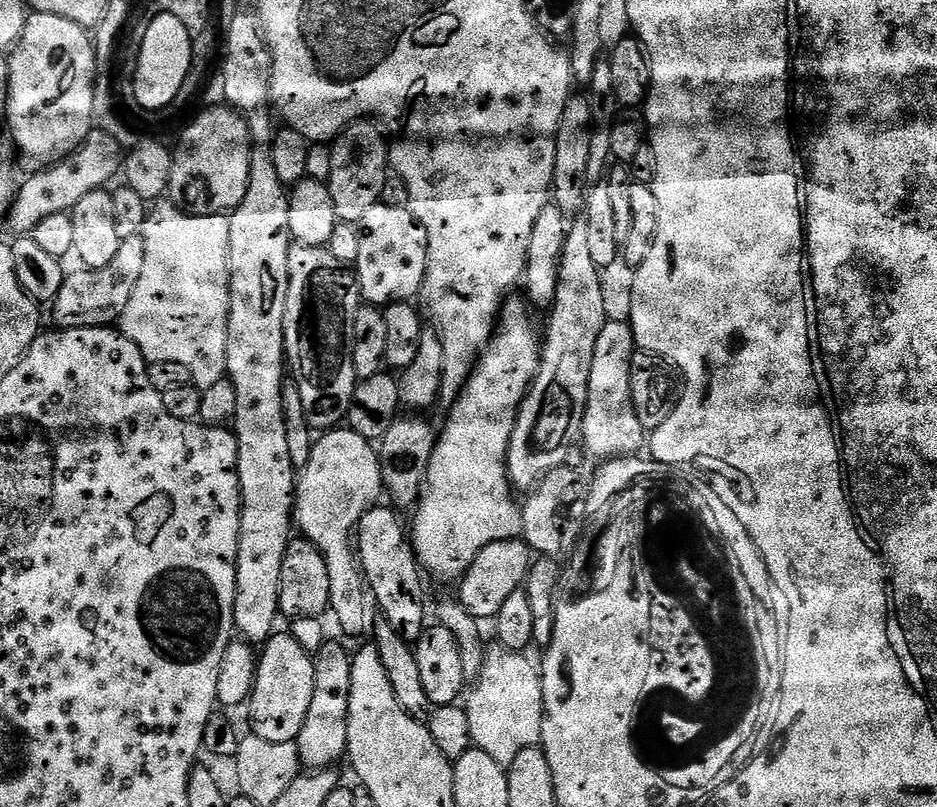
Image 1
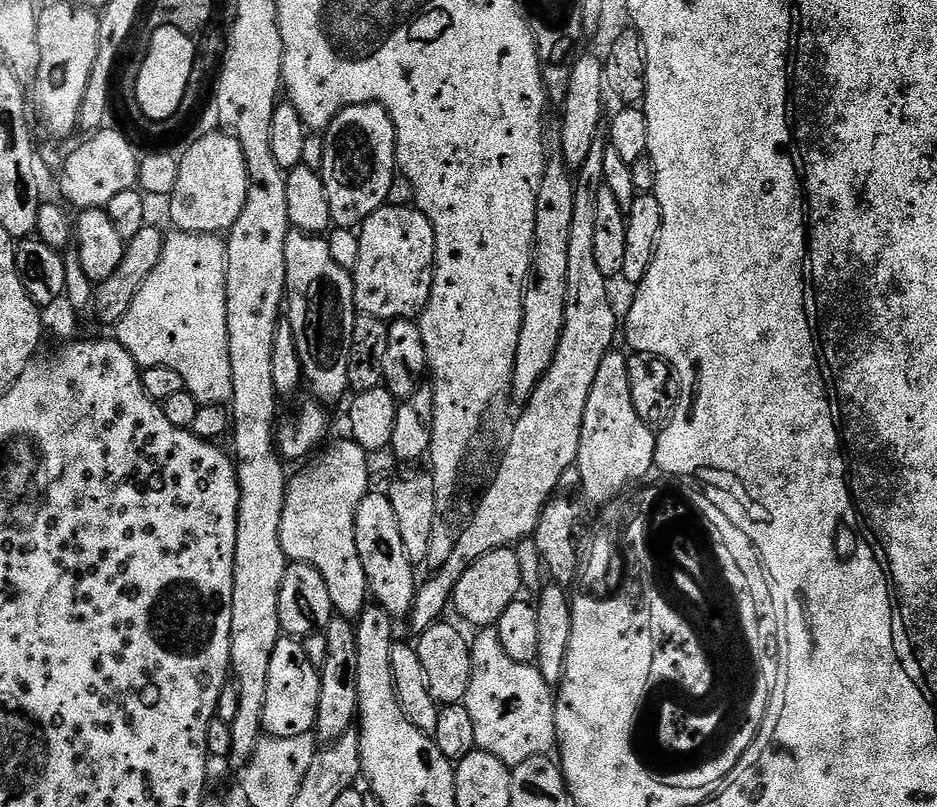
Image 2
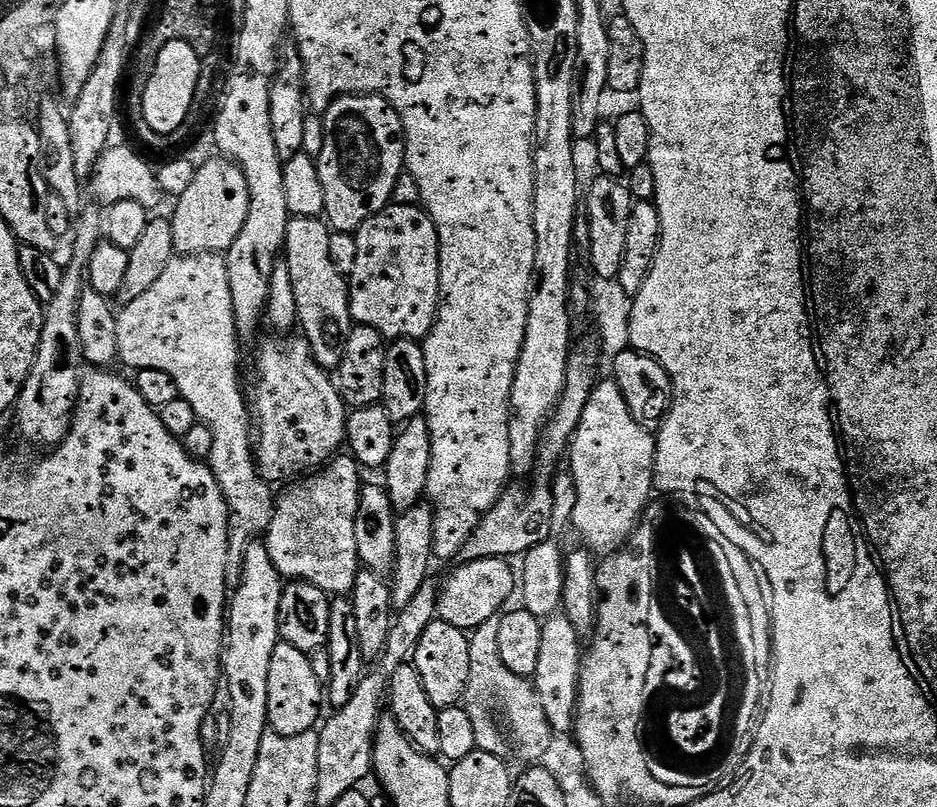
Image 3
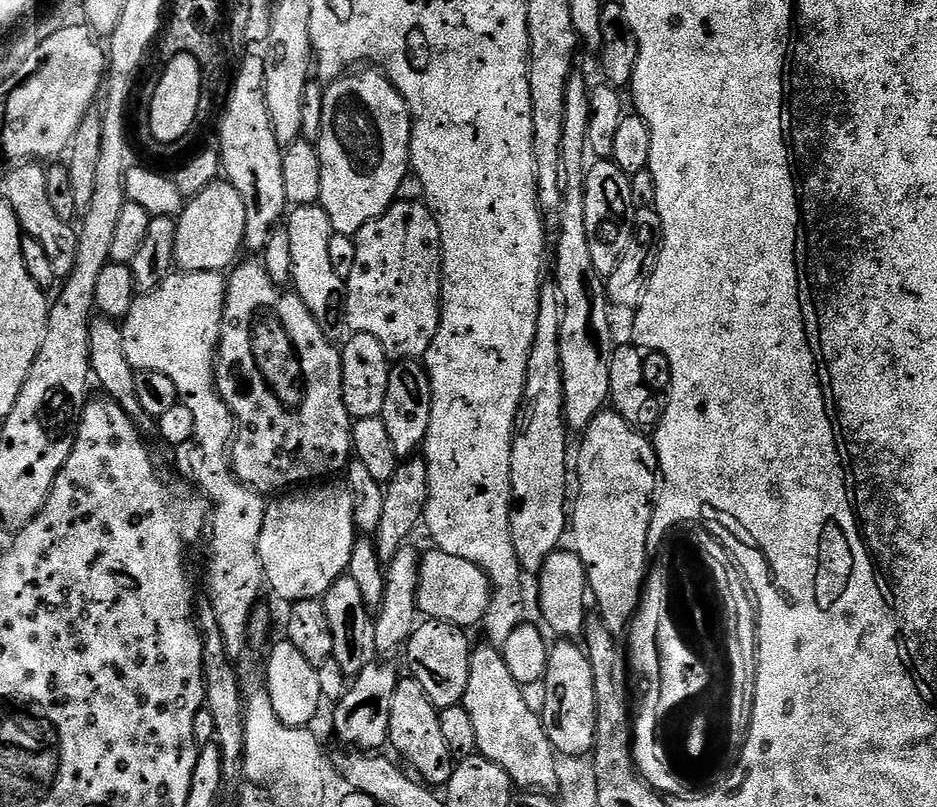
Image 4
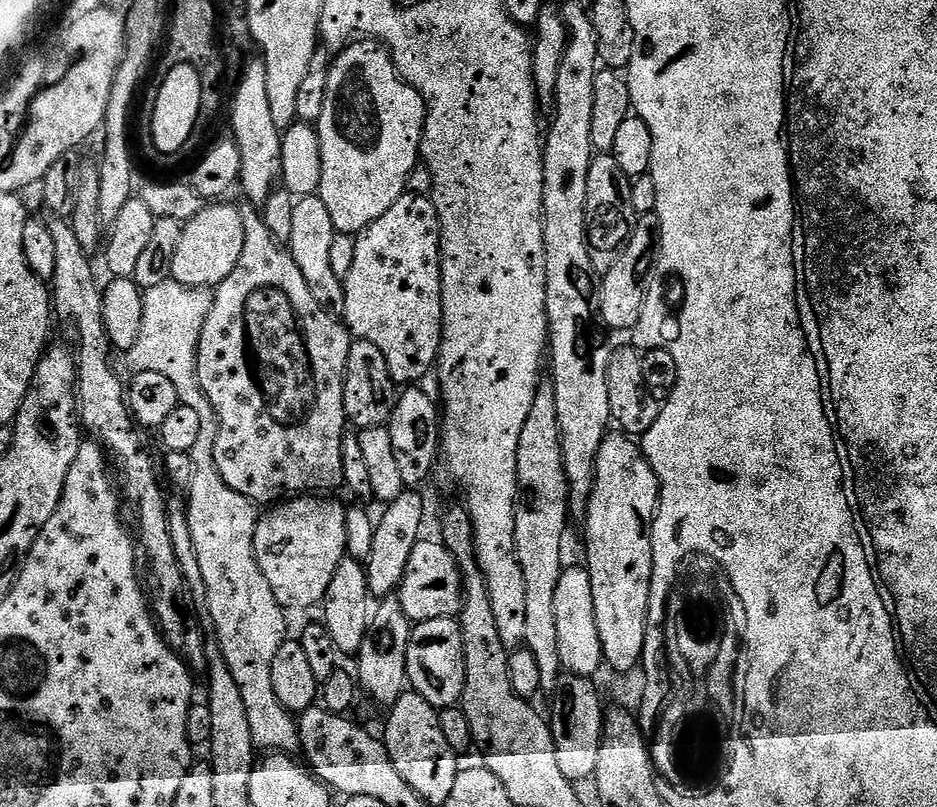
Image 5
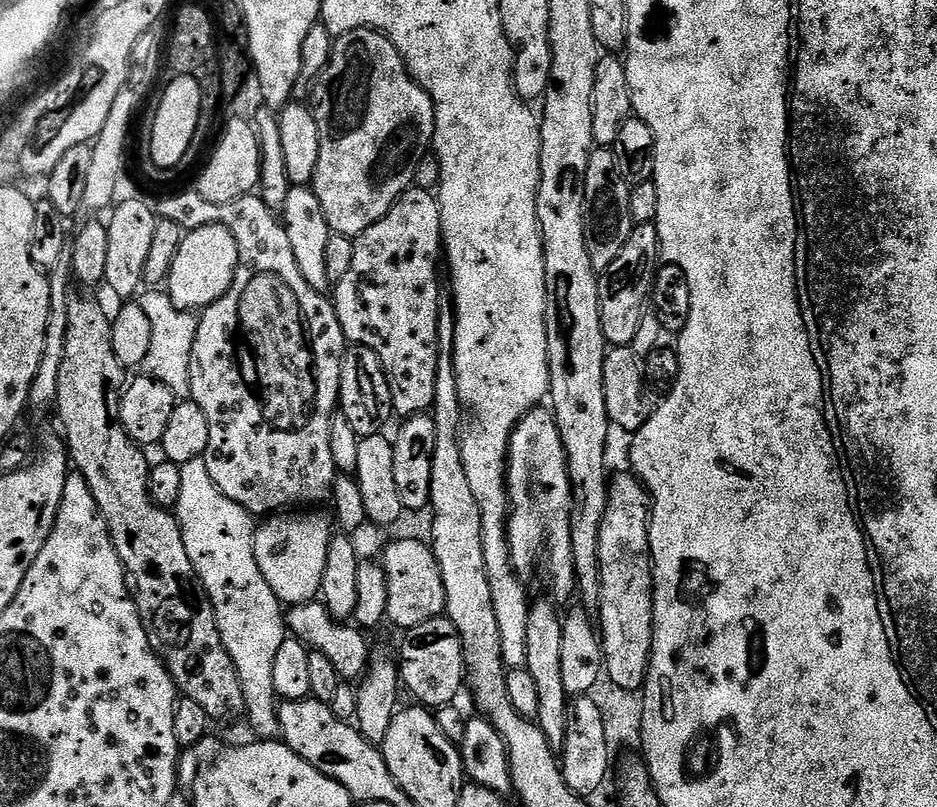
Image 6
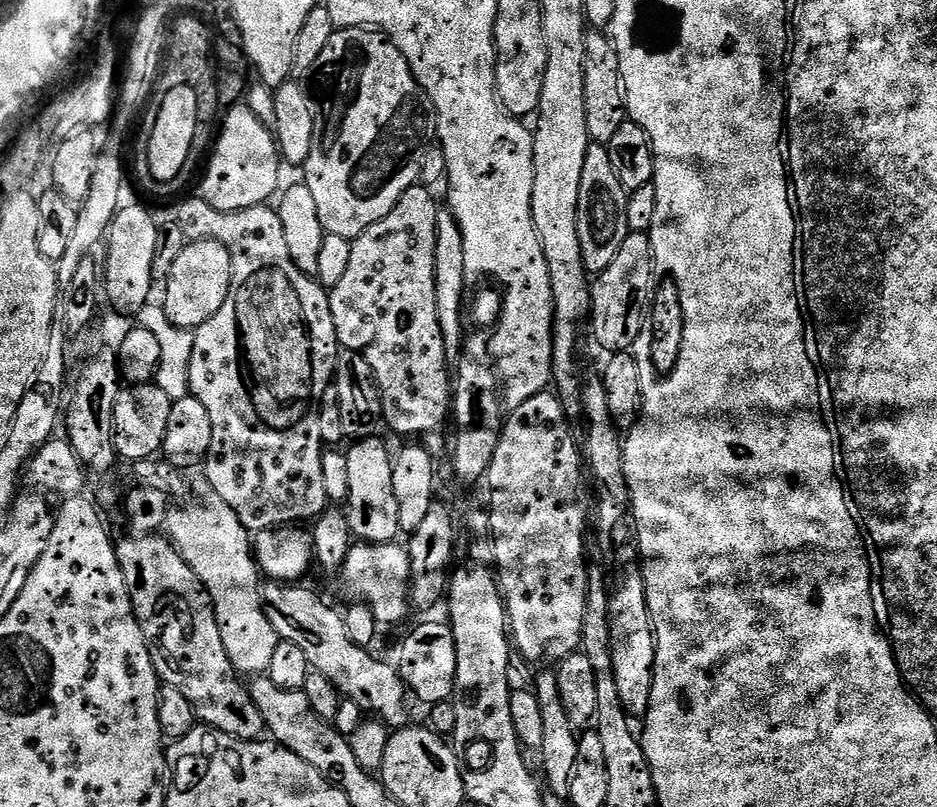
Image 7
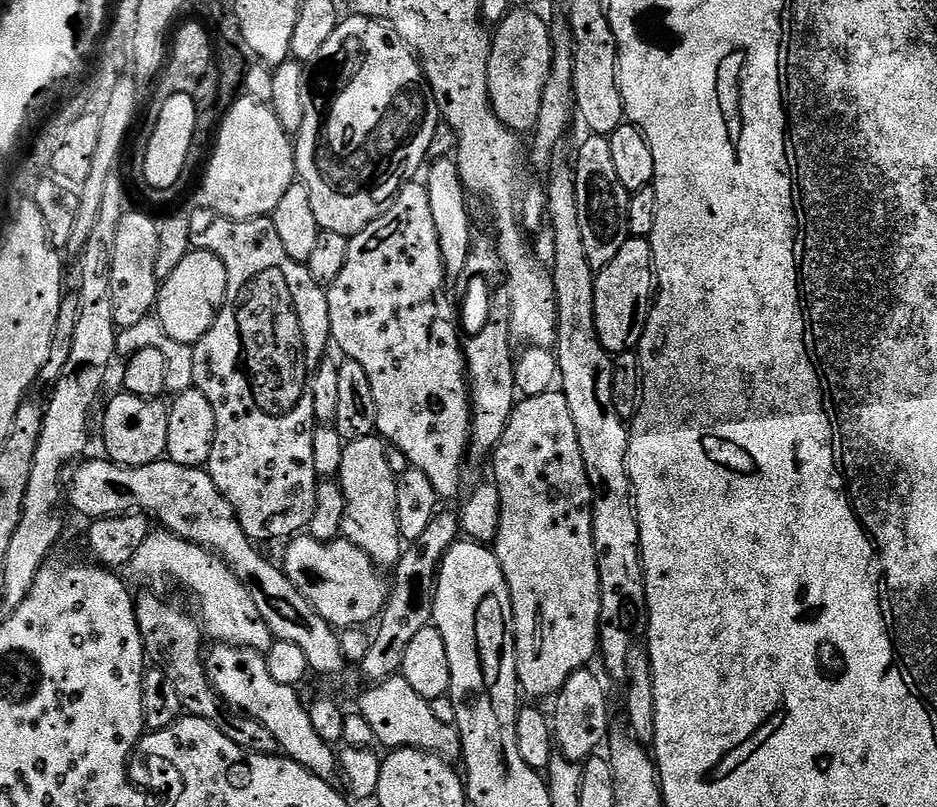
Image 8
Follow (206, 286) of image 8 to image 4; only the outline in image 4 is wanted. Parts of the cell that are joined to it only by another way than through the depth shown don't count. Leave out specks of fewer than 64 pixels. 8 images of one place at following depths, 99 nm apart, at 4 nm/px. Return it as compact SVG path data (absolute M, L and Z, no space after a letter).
M217 179L216 183L206 186L199 194L191 197L184 205L184 211L176 220L176 263L181 272L219 272L224 268L231 269L237 263L236 255L244 248L246 234L246 202L242 202L242 194L234 190L227 179Z

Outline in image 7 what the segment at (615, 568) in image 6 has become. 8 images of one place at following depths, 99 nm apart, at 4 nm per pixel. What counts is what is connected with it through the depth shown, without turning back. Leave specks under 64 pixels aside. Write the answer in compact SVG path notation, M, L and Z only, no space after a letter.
M628 564L620 576L620 585L615 585L611 593L610 630L612 631L612 649L614 650L614 678L618 681L618 691L622 697L622 706L629 717L642 718L650 706L650 690L654 686L654 662L656 661L656 631L652 628L652 615L646 602L644 574L639 567Z

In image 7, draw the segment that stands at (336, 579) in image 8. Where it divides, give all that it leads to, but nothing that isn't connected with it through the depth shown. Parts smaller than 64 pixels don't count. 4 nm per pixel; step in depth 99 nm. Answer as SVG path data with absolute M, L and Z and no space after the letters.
M356 542L353 543L352 549L350 550L350 554L346 554L346 558L344 559L342 567L339 569L338 575L340 575L340 580L344 583L344 588L349 592L351 599L353 601L363 601L365 604L368 604L369 607L372 608L374 614L376 615L376 619L379 621L381 625L386 626L386 624L400 624L404 619L408 616L408 600L410 604L410 597L414 592L414 585L412 582L412 558L408 555L408 549L405 547L403 543L400 542L389 542L387 544L370 544L367 542Z

